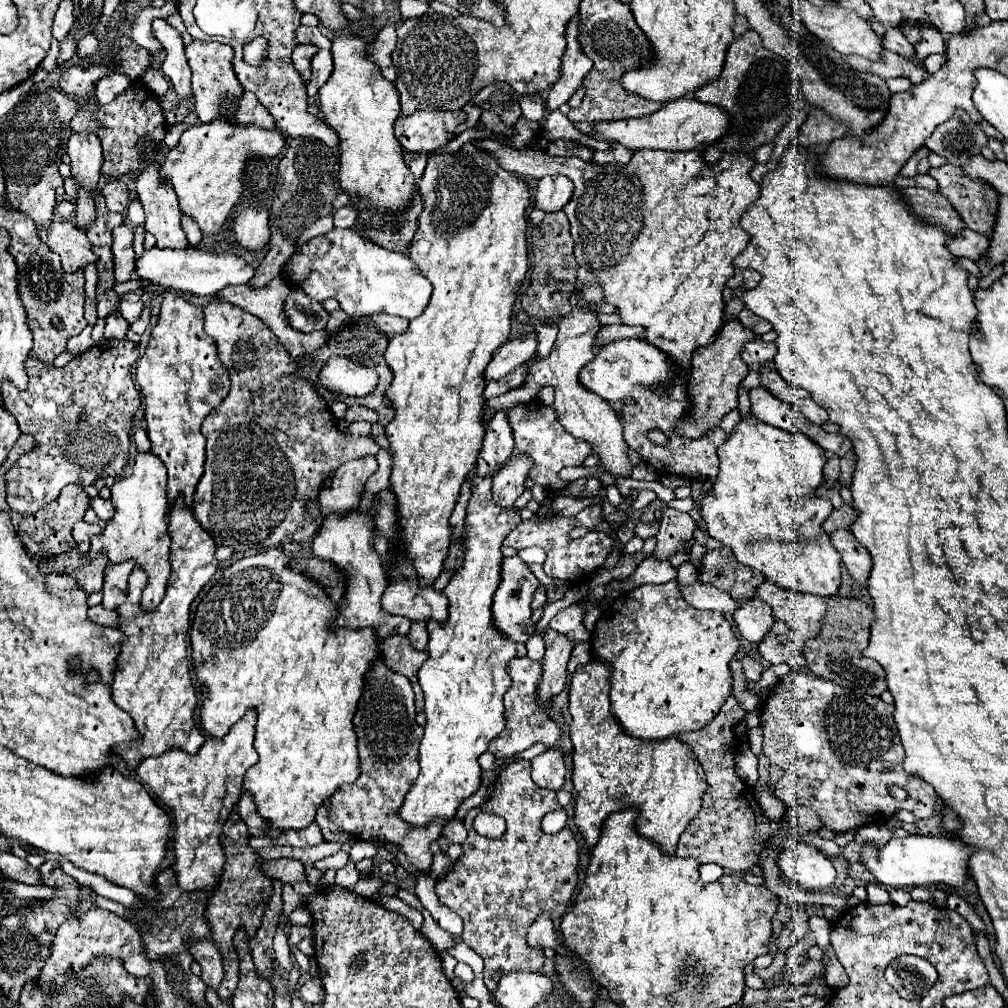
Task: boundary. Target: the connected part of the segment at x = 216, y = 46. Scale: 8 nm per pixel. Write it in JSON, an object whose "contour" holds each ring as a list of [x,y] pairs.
{"contour":[[[194,40],[192,44],[186,46],[186,58],[188,64],[192,68],[192,92],[196,96],[196,114],[200,118],[200,122],[210,122],[218,116],[226,116],[230,120],[234,120],[230,116],[234,106],[226,106],[226,110],[222,110],[220,102],[224,98],[232,98],[232,96],[240,96],[244,92],[242,84],[238,82],[236,74],[234,74],[234,48],[228,44],[220,44],[220,42],[204,42],[204,40]]]}

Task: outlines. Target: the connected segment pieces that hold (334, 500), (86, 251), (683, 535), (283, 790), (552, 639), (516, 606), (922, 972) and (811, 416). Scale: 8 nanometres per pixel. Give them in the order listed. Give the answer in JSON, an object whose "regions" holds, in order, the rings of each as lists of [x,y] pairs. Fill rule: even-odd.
{"regions":[[[[362,456],[338,466],[330,488],[322,490],[318,496],[322,514],[326,516],[332,512],[350,512],[358,508],[364,482],[370,474],[376,472],[376,468],[378,462],[374,456]]],[[[54,220],[48,228],[38,228],[38,232],[40,240],[60,254],[62,268],[66,268],[66,272],[74,272],[98,260],[98,256],[92,252],[92,244],[86,234],[72,222]]],[[[664,506],[660,512],[662,512],[662,524],[660,532],[656,534],[658,544],[654,556],[666,560],[682,546],[682,542],[692,538],[696,530],[696,520],[688,512],[678,512],[670,506]]],[[[272,548],[268,552],[260,552],[250,558],[242,558],[228,566],[214,582],[214,586],[206,592],[206,596],[200,600],[194,624],[190,630],[190,644],[192,644],[192,662],[196,668],[196,678],[202,686],[208,690],[208,700],[202,702],[200,710],[200,726],[214,738],[222,738],[232,724],[236,724],[248,708],[256,708],[258,712],[258,722],[256,722],[256,750],[260,754],[260,760],[246,772],[244,776],[243,790],[248,790],[254,794],[254,804],[258,808],[258,814],[266,820],[272,822],[270,828],[280,828],[280,830],[300,830],[306,828],[314,816],[318,806],[330,798],[336,788],[344,782],[354,782],[360,772],[360,762],[358,762],[358,734],[354,730],[354,712],[358,708],[358,702],[362,698],[362,690],[366,684],[366,674],[370,672],[370,666],[380,658],[378,654],[378,640],[374,634],[374,628],[364,628],[364,630],[348,630],[348,628],[336,628],[338,620],[338,606],[330,600],[330,596],[324,592],[324,588],[304,572],[296,572],[290,568],[292,558],[286,556],[282,550]]],[[[546,632],[546,654],[542,660],[542,682],[538,686],[542,700],[552,700],[562,688],[568,678],[568,660],[572,654],[574,642],[568,640],[564,634]]],[[[518,556],[504,558],[504,562],[502,562],[502,582],[500,582],[500,586],[494,594],[492,612],[494,612],[494,624],[498,624],[498,628],[508,638],[512,638],[516,642],[526,642],[534,634],[534,624],[530,620],[530,616],[532,616],[530,602],[532,602],[536,588],[538,588],[538,580],[532,574],[532,570],[526,566],[526,562],[522,562]]],[[[900,956],[886,968],[886,980],[902,998],[922,998],[936,982],[936,968],[918,956]]],[[[812,398],[802,400],[798,408],[800,408],[800,412],[802,412],[810,422],[814,422],[814,424],[824,424],[824,422],[828,420],[828,410],[822,408],[822,406],[818,406]]]]}

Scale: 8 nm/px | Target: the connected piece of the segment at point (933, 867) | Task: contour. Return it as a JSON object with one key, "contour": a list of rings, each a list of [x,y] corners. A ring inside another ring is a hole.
{"contour":[[[906,836],[892,838],[882,848],[864,842],[860,848],[860,862],[878,878],[880,884],[888,888],[914,888],[914,886],[934,886],[946,884],[950,888],[960,888],[968,874],[968,856],[972,848],[960,842],[960,838],[930,838],[930,836]]]}

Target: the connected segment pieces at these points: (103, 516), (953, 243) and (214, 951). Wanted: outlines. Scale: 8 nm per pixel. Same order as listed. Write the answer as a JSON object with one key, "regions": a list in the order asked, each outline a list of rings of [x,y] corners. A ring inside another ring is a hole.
{"regions":[[[[96,496],[96,498],[92,498],[90,500],[90,508],[96,512],[96,516],[100,518],[100,520],[110,520],[110,516],[114,516],[114,504],[110,502],[110,500],[104,500],[104,498],[100,498],[100,496]]],[[[962,228],[946,242],[946,248],[950,254],[954,254],[958,258],[964,256],[970,260],[978,260],[982,254],[986,254],[988,246],[990,246],[990,238],[986,234],[970,230],[970,228]]],[[[198,940],[196,944],[190,944],[188,950],[192,952],[194,960],[202,966],[202,980],[218,990],[224,980],[224,968],[222,968],[222,954],[218,950],[218,944],[214,940]]]]}

